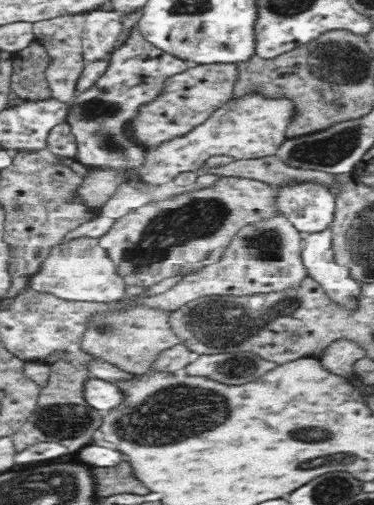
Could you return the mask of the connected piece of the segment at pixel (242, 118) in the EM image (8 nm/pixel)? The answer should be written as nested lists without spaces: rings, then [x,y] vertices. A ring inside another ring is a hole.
[[[257,93],[239,99],[234,97],[219,107],[205,123],[193,128],[191,133],[149,149],[143,165],[136,171],[136,177],[145,184],[163,185],[180,173],[199,170],[213,156],[259,159],[276,155],[277,147],[287,139],[284,131],[293,114],[292,102],[288,99],[264,99]]]

